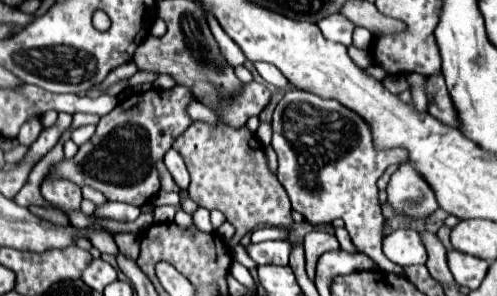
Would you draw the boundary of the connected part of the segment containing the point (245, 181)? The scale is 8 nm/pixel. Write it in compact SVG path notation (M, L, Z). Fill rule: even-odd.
M221 120L215 128L203 122L193 122L173 140L171 148L181 154L191 174L191 184L187 190L189 198L197 202L197 206L223 212L227 222L235 226L235 236L229 242L231 248L235 248L237 242L253 228L289 228L293 224L291 202L275 174L269 172L267 158L259 140L247 128L225 128Z

